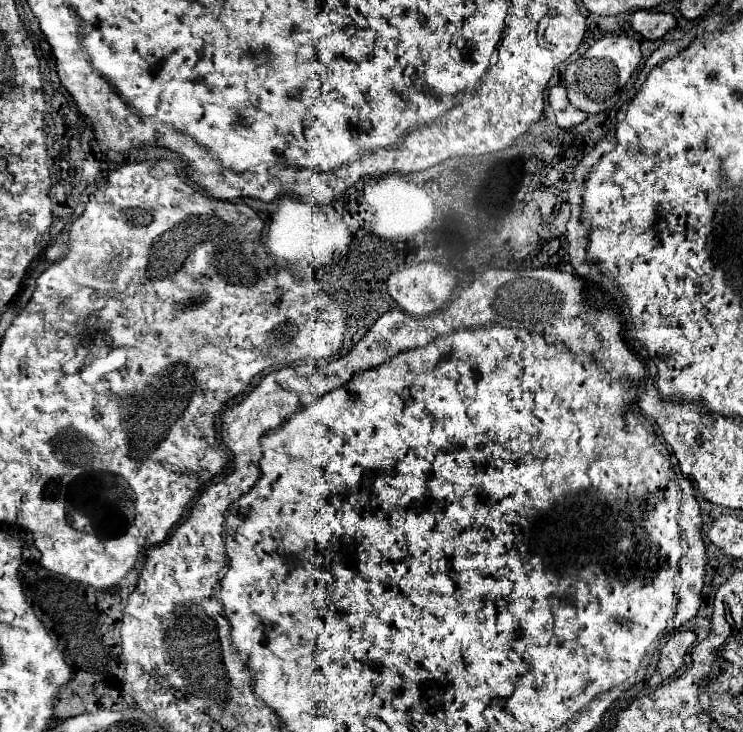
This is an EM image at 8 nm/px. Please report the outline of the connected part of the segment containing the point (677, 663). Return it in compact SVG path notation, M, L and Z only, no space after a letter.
M681 630L681 632L673 634L669 638L669 642L665 644L665 648L661 648L661 652L659 652L659 660L653 668L655 672L648 681L648 685L656 688L663 680L673 676L681 668L685 654L687 654L689 646L693 646L693 642L695 642L695 634L691 630Z

